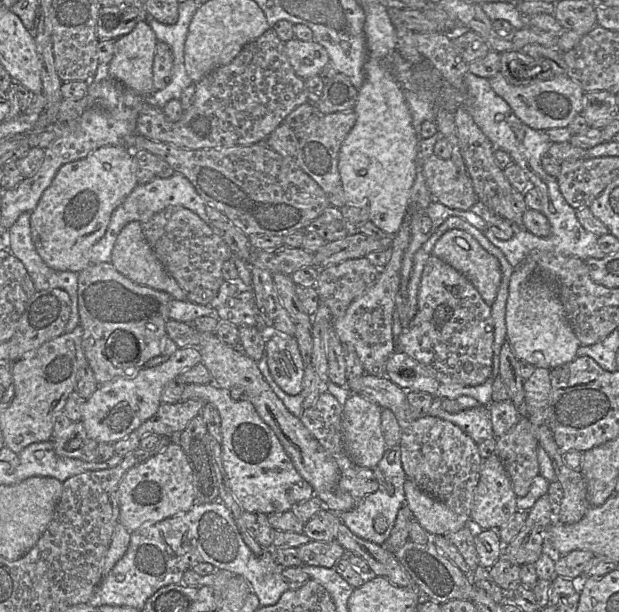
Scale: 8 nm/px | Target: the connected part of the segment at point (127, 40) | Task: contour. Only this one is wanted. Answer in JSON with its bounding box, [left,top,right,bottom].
[109,21,157,96]

